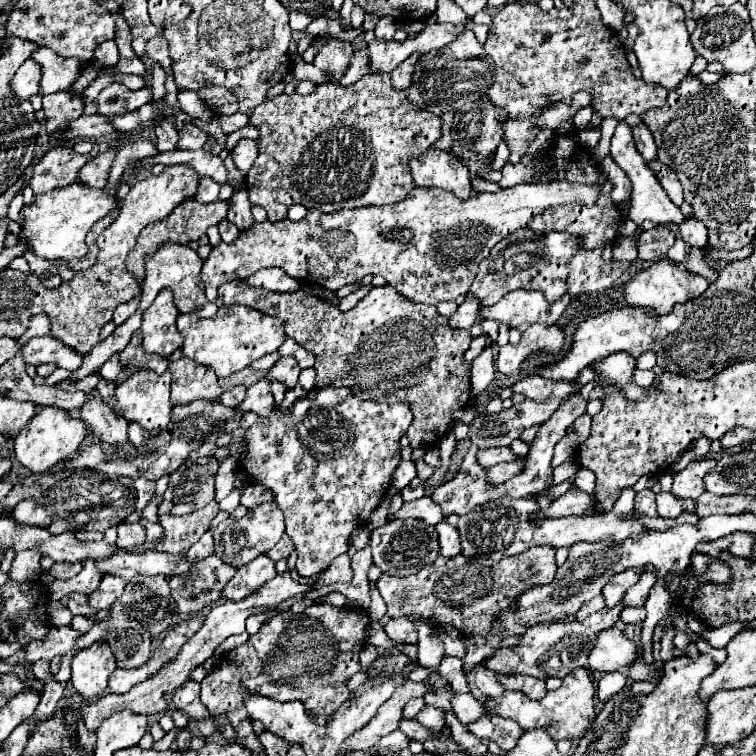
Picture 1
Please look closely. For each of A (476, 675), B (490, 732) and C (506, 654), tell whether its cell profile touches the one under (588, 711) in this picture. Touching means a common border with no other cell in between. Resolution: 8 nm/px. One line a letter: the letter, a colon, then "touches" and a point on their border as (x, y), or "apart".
A: touches (494, 696)
B: touches (507, 718)
C: touches (573, 670)

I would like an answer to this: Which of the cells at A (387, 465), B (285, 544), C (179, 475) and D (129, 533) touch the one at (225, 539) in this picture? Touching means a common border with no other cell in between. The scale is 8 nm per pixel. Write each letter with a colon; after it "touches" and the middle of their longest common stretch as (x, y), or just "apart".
A: touches (282, 515)
B: touches (274, 544)
C: apart
D: apart

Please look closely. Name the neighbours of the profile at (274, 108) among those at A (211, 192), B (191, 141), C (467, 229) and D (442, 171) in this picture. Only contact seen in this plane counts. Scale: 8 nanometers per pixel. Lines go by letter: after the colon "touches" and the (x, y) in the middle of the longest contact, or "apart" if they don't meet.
A: apart
B: apart
C: touches (362, 206)
D: touches (409, 167)

